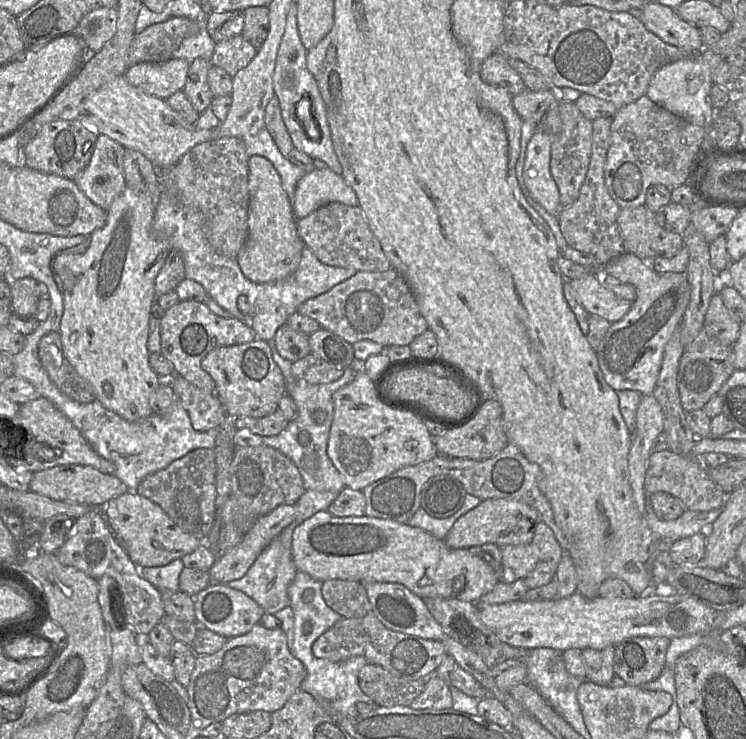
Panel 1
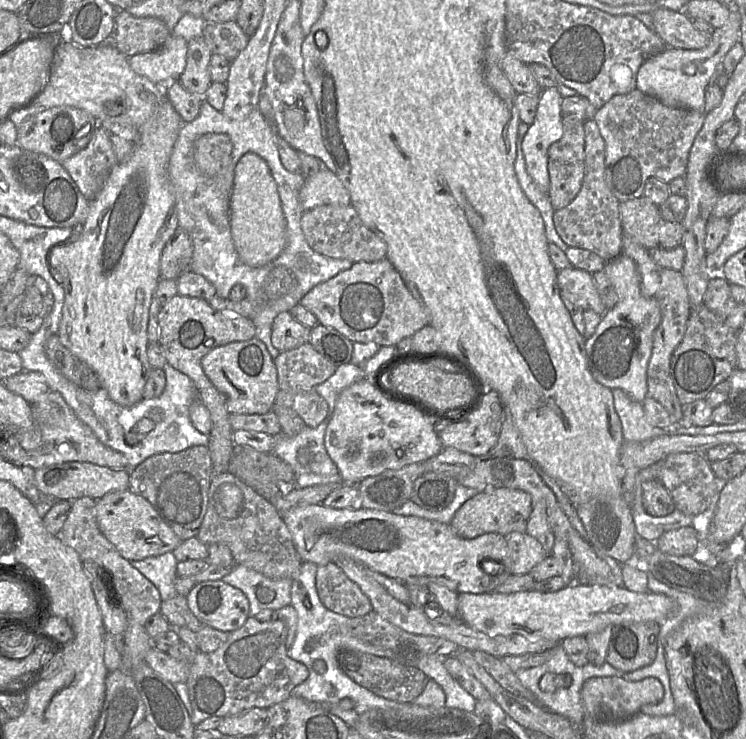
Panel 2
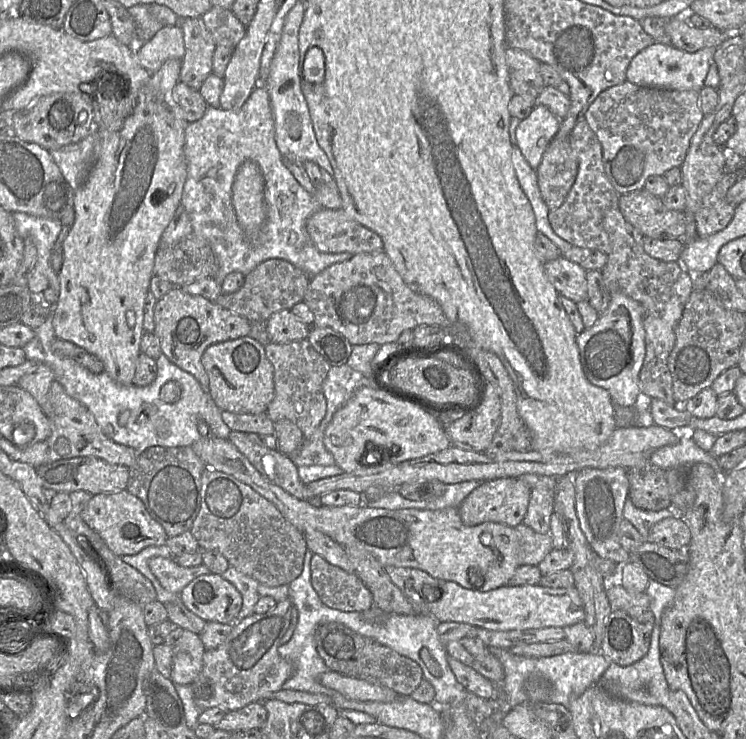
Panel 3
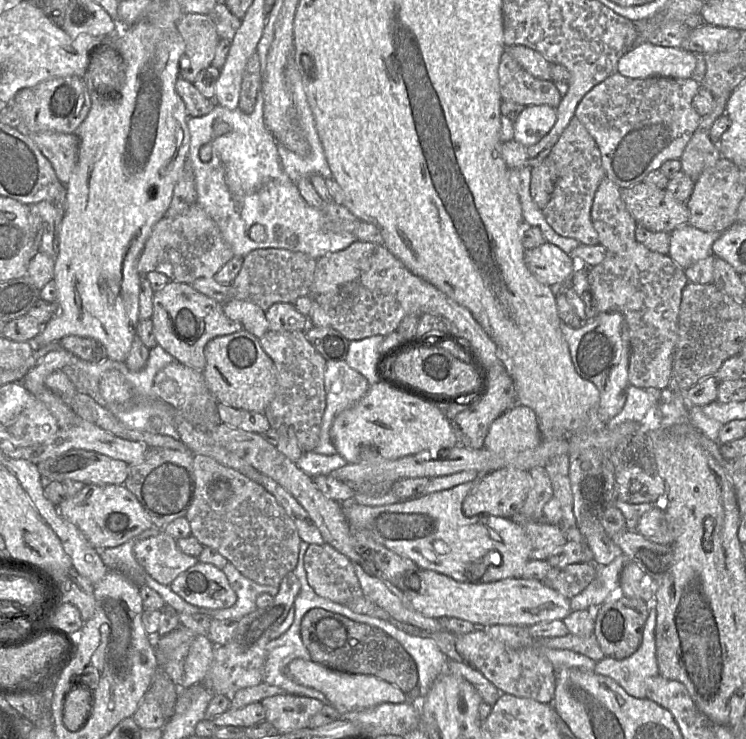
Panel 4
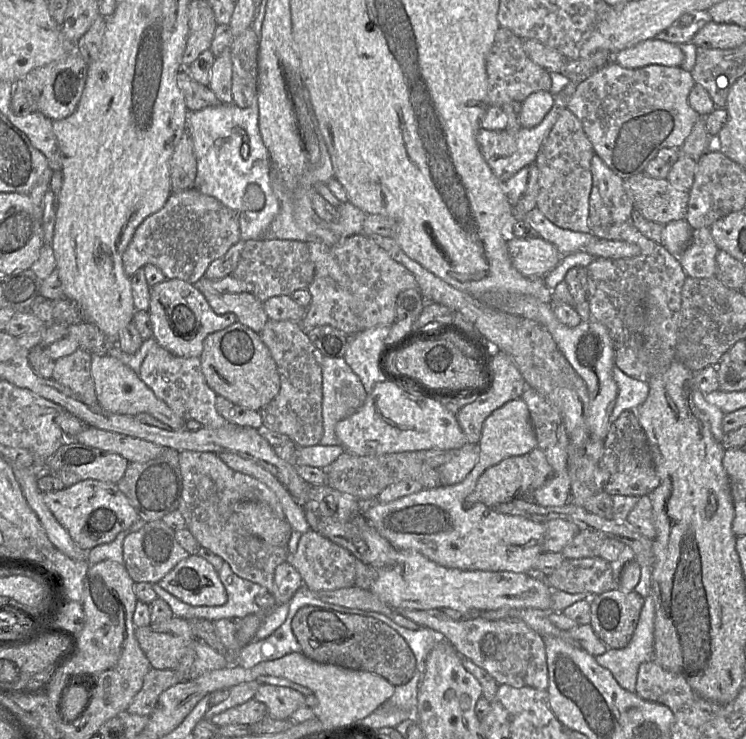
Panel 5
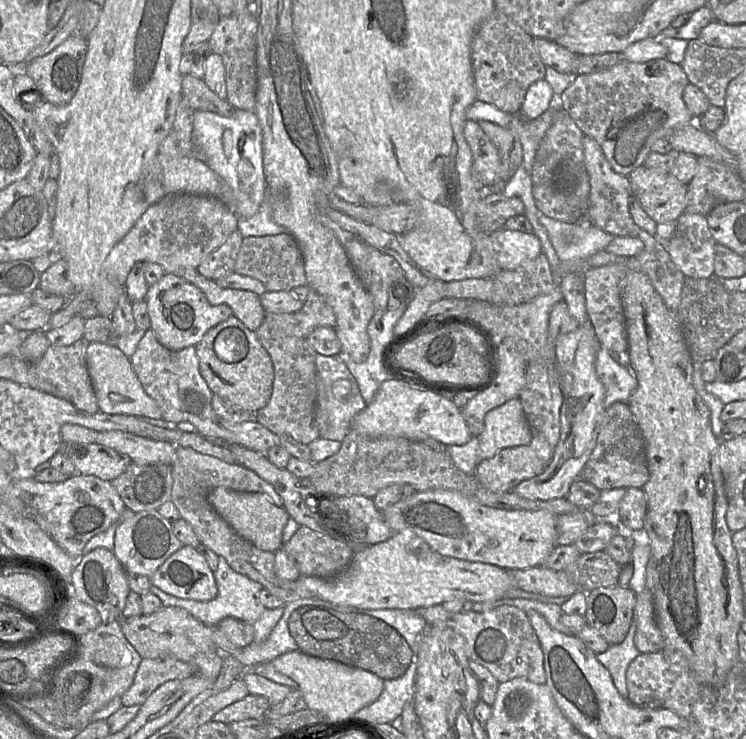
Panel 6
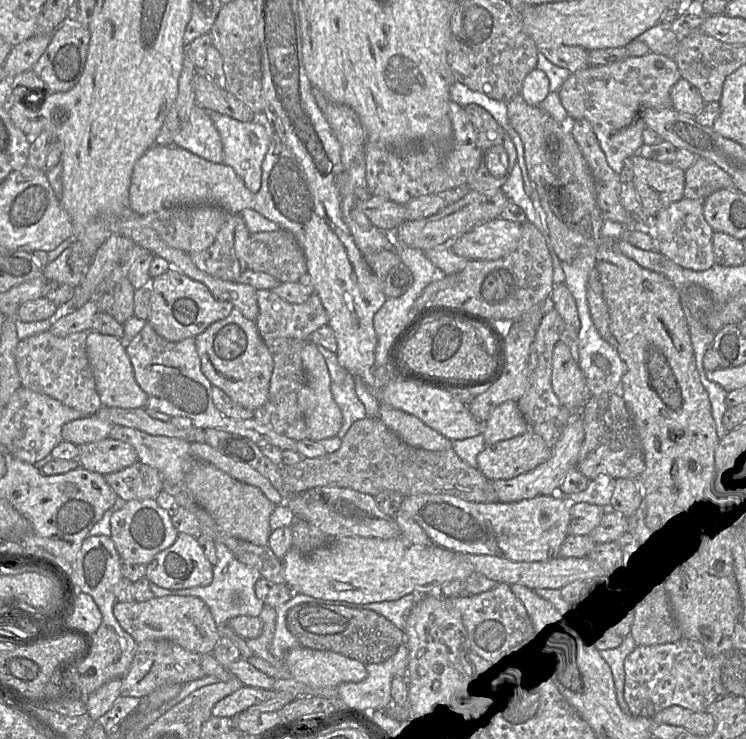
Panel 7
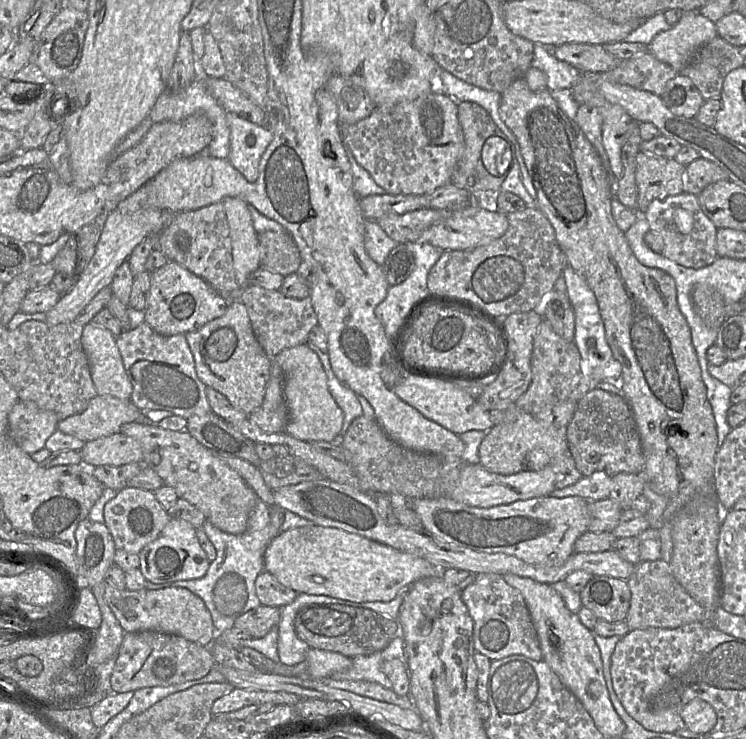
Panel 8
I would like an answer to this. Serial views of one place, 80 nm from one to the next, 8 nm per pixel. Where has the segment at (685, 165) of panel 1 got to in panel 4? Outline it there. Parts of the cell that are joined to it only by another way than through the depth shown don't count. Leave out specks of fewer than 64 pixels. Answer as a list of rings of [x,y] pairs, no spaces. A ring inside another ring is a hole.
[[[618,71],[594,86],[578,104],[575,117],[595,140],[606,176],[624,189],[642,182],[665,161],[680,160],[701,120],[692,103],[699,88],[694,78],[633,79]]]

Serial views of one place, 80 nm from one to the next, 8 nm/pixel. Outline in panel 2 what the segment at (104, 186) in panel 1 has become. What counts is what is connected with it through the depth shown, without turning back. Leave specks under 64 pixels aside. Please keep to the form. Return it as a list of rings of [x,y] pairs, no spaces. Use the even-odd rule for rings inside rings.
[[[97,127],[89,144],[65,160],[62,166],[81,193],[88,200],[93,200],[118,162],[110,136],[103,128]]]

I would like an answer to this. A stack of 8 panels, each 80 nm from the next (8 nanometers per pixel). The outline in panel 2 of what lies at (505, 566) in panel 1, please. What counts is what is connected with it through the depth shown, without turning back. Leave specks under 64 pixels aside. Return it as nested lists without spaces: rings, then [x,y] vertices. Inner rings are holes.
[[[512,532],[506,538],[511,559],[511,574],[529,574],[546,556],[541,543],[527,532]]]

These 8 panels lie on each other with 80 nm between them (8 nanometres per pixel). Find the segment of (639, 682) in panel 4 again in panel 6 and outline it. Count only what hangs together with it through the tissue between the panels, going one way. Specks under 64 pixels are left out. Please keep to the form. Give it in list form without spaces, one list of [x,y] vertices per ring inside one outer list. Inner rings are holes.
[[[633,622],[622,643],[610,645],[605,652],[595,654],[598,661],[609,670],[615,687],[624,698],[627,698],[628,695],[626,683],[627,668],[641,653],[634,644],[635,632],[636,624]]]

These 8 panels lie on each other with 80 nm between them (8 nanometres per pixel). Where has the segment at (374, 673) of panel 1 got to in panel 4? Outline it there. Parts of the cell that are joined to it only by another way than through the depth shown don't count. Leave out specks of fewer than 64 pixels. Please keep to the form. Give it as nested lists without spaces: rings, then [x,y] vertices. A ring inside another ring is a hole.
[[[313,608],[304,615],[300,633],[311,661],[317,664],[336,671],[377,677],[395,685],[405,694],[418,684],[418,669],[414,659],[397,640],[379,628],[322,608]]]

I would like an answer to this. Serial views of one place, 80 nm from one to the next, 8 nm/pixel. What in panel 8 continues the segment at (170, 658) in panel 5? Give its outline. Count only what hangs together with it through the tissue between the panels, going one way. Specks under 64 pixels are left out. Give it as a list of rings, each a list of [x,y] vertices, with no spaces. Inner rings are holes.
[[[106,583],[103,596],[125,633],[155,631],[174,634],[207,647],[218,635],[204,601],[186,588],[167,586],[133,591],[120,590]]]

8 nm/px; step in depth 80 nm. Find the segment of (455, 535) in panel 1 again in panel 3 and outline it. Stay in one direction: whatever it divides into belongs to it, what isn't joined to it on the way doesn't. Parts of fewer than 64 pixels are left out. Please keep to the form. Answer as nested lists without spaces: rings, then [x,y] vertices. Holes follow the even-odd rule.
[[[499,478],[481,482],[458,507],[461,521],[466,526],[496,522],[514,528],[523,522],[530,500],[530,490],[519,478]]]

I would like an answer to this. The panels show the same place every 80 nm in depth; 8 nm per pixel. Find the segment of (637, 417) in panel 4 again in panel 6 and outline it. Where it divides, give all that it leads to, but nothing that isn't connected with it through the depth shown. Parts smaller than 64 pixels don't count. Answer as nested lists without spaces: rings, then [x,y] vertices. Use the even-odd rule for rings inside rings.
[[[602,346],[598,350],[595,367],[605,388],[604,407],[615,402],[626,403],[637,387],[637,379],[631,368],[618,364]]]

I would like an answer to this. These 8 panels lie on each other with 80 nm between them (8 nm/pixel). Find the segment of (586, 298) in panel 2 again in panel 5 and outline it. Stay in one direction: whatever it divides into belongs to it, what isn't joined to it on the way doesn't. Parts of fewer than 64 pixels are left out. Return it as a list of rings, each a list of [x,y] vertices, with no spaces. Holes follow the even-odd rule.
[[[510,236],[507,249],[515,269],[529,279],[543,279],[562,259],[557,248],[539,236],[530,239]]]

